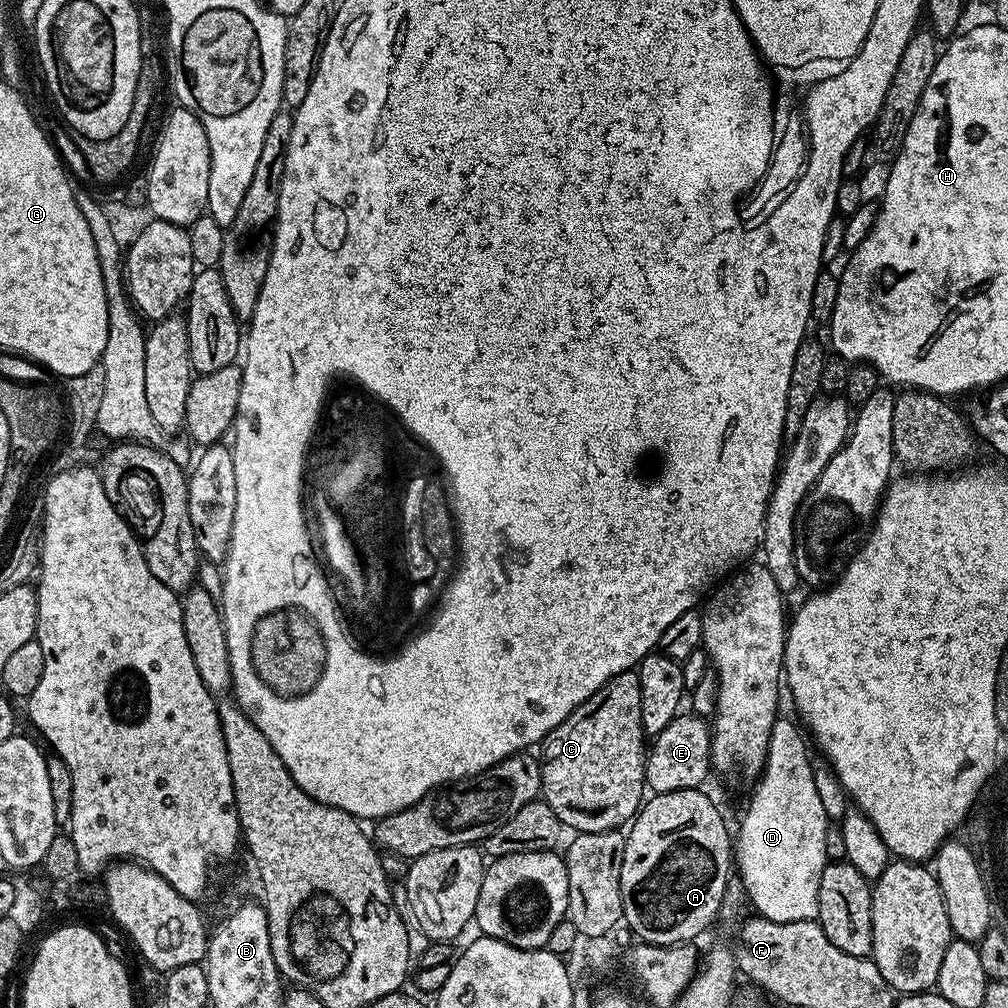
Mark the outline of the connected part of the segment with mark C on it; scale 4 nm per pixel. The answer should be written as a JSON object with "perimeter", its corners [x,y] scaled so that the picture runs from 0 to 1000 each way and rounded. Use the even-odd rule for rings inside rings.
{"perimeter":[[[631,667],[611,670],[578,694],[546,726],[537,744],[537,791],[561,822],[597,826],[622,818],[638,799],[642,781],[636,677]]]}

